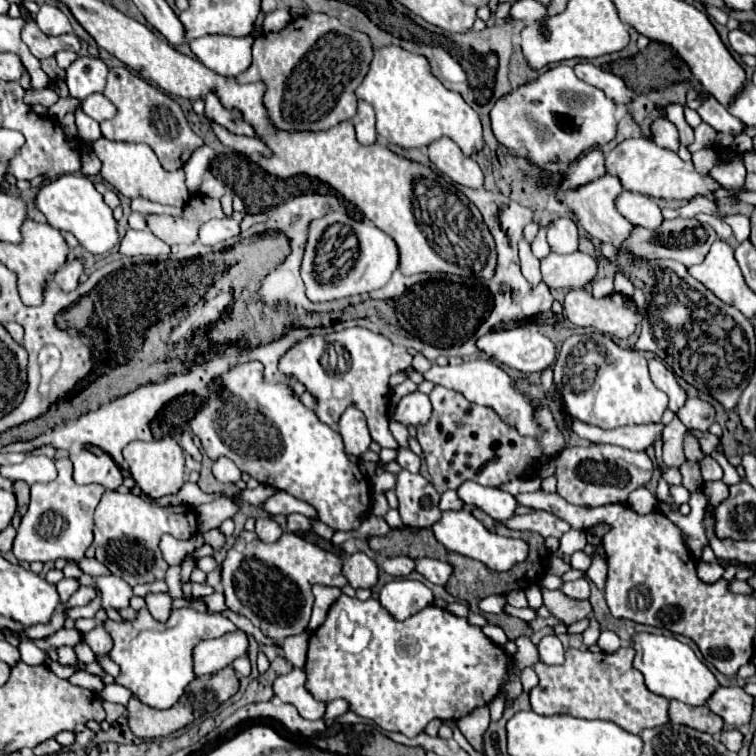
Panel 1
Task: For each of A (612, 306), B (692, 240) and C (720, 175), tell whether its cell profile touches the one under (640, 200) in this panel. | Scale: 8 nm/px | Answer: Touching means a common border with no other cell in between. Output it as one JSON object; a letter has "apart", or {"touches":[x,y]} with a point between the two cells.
{"A":"apart","B":{"touches":[648,228]},"C":"apart"}

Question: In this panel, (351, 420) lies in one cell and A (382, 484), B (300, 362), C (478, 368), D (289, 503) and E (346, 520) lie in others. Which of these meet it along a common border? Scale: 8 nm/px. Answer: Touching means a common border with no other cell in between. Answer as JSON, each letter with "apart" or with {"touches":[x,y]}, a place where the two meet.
{"A":"apart","B":{"touches":[364,417]},"C":"apart","D":"apart","E":{"touches":[342,441]}}

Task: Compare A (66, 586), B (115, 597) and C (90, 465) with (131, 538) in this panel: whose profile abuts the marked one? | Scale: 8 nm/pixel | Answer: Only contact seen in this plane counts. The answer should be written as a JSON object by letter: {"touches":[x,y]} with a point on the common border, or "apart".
{"A":"apart","B":{"touches":[122,579]},"C":{"touches":[113,489]}}

